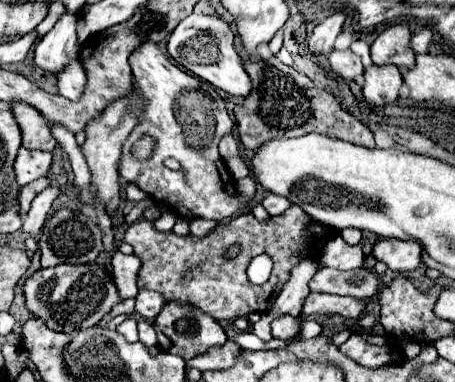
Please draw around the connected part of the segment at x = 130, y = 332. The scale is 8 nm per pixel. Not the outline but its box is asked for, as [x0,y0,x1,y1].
[116,317,138,341]

